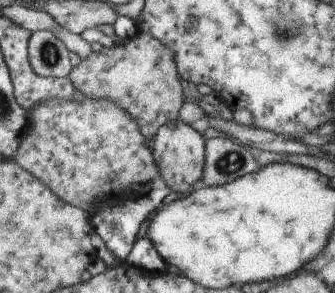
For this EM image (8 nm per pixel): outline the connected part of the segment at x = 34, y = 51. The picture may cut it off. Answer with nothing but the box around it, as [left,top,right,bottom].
[30,33,75,78]

